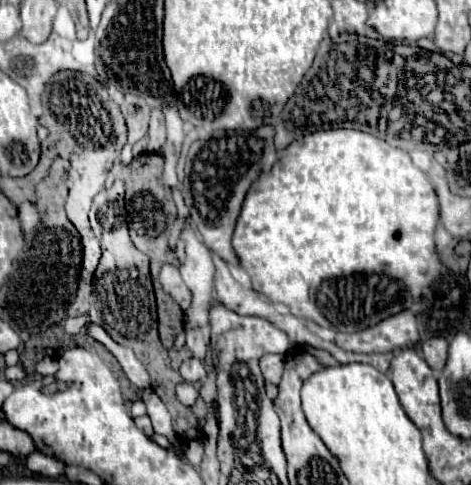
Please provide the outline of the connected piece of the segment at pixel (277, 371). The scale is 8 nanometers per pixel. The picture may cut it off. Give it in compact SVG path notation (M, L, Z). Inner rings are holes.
M265 354L259 360L263 378L267 384L279 384L281 374L283 374L283 364L285 364L285 356L281 356L281 354Z

